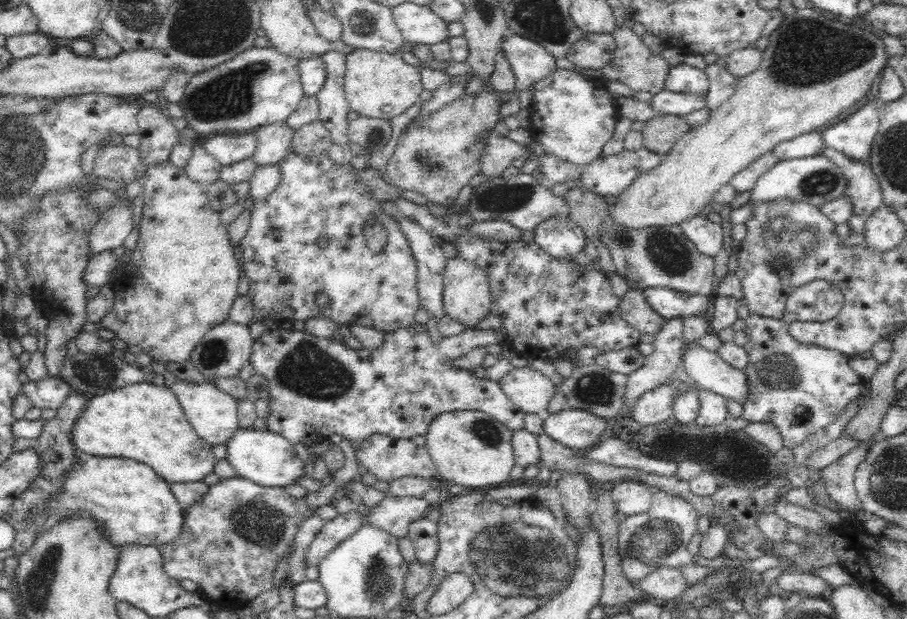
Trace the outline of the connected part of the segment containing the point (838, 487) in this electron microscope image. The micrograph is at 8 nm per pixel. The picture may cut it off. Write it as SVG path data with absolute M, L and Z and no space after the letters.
M868 441L861 442L815 475L815 478L823 480L831 500L852 513L862 510L862 501L858 498L853 480L857 466L866 458L868 451Z

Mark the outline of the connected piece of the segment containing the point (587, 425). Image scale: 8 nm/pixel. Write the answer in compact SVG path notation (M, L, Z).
M562 409L543 419L543 432L568 448L588 450L599 440L607 421L591 412Z

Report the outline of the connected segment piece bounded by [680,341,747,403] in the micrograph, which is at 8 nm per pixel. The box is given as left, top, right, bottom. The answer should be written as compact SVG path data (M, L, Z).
M692 341L685 344L680 362L699 389L740 403L747 397L746 373L727 363L716 350L709 351Z

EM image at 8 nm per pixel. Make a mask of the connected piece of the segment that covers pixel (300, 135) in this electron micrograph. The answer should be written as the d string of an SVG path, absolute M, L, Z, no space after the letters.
M318 118L295 129L292 137L291 153L302 157L310 157L327 153L333 145L330 131Z

